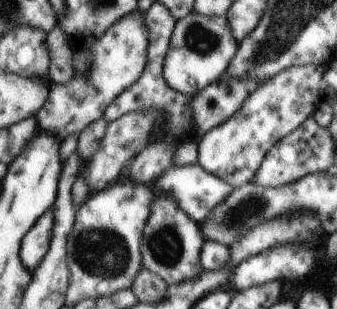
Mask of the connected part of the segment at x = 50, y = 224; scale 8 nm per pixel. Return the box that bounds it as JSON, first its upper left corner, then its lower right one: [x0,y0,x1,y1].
[21,206,56,273]

